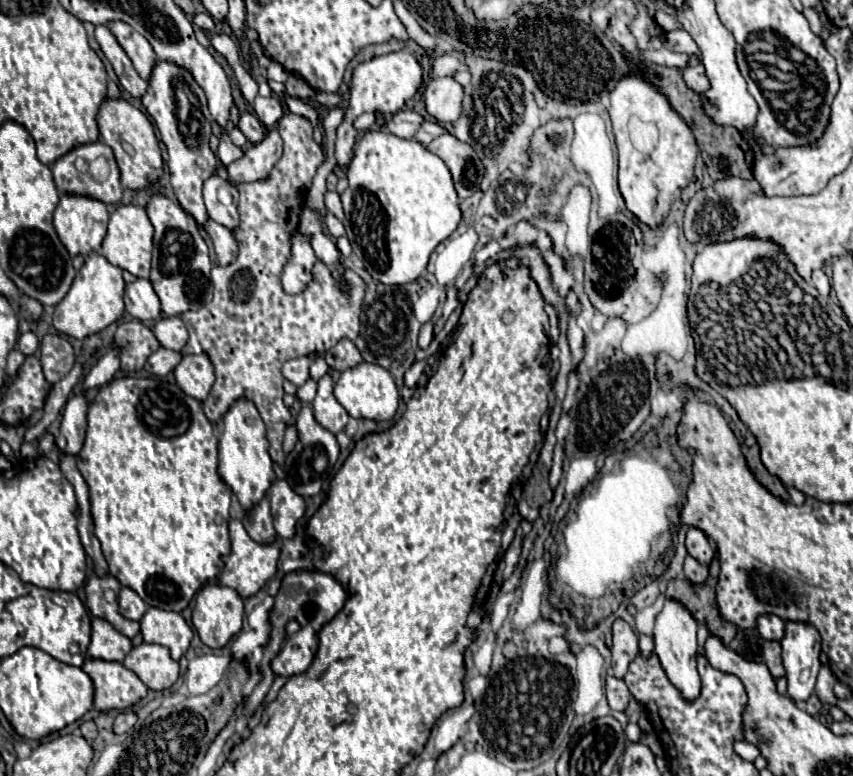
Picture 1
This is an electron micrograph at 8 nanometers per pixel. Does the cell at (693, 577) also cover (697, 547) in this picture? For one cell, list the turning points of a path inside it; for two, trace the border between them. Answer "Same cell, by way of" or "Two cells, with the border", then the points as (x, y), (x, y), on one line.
Two cells, with the border (689, 554), (694, 559), (699, 560), (701, 564), (704, 564), (706, 567), (709, 567)

